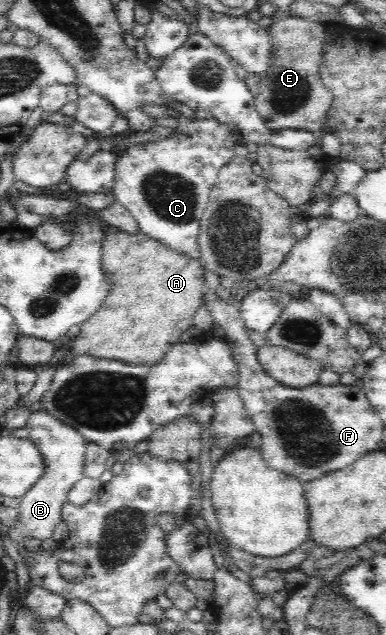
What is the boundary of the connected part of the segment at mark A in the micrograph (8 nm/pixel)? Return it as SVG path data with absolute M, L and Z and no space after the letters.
M122 230L106 233L103 242L102 266L113 282L112 292L105 300L102 310L98 310L98 316L92 316L81 324L78 335L74 338L74 342L68 344L70 350L65 350L65 354L70 353L76 357L92 354L102 359L146 366L158 363L170 350L170 346L178 342L186 330L192 328L194 315L204 302L205 268L199 259L163 245L162 242L139 230L138 232Z

